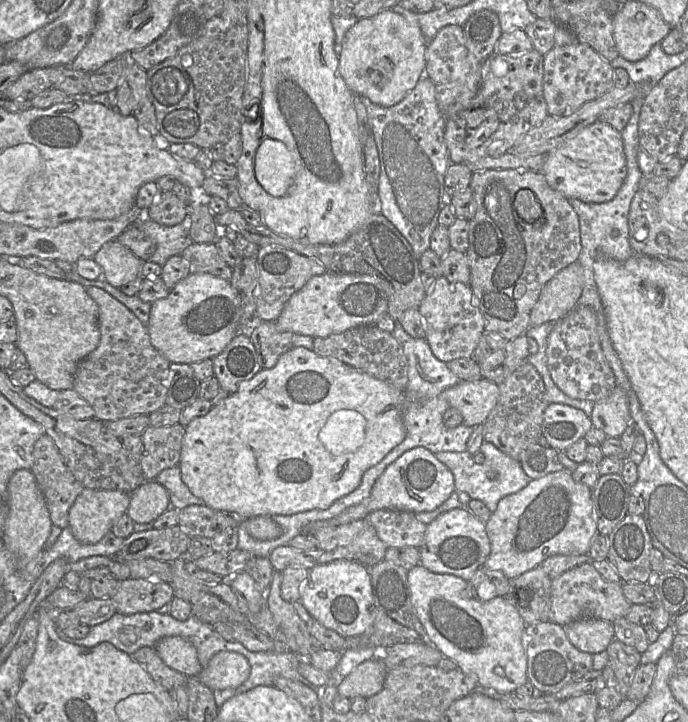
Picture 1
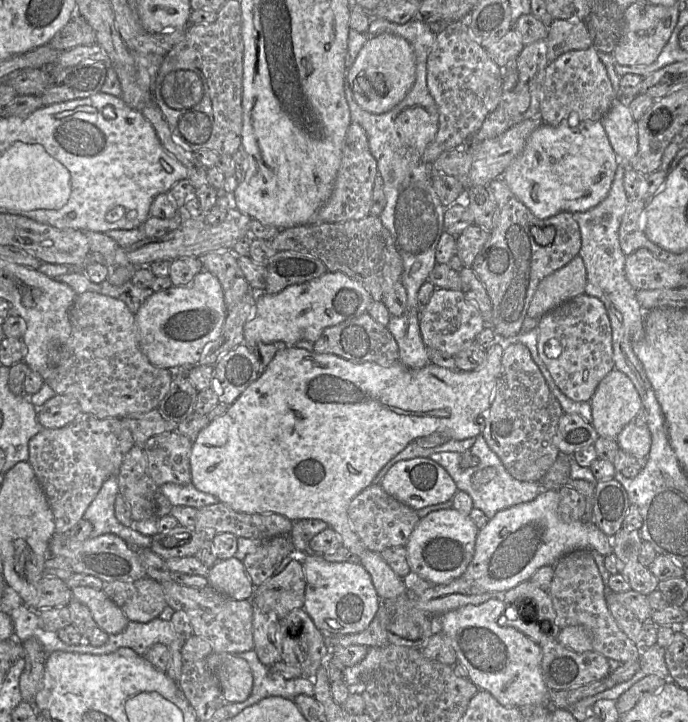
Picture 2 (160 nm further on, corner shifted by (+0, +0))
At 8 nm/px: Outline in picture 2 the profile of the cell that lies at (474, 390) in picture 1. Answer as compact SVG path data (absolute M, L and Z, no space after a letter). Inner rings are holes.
M498 338L486 349L484 364L473 371L450 370L434 363L419 369L407 368L402 363L383 367L288 346L276 353L266 370L223 415L200 431L190 455L191 483L237 512L276 513L292 521L325 521L340 535L342 546L357 555L381 599L404 594L407 589L403 579L378 552L369 550L353 530L348 506L393 457L417 438L437 431L447 433L454 440L481 434L483 418L493 402L500 376L505 344L509 341L512 340Z

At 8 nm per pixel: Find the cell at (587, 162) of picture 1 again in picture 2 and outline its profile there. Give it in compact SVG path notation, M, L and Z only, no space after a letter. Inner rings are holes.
M601 120L558 126L543 123L532 132L523 152L501 178L537 218L546 219L560 212L586 212L597 206L608 195L617 168L618 156Z

